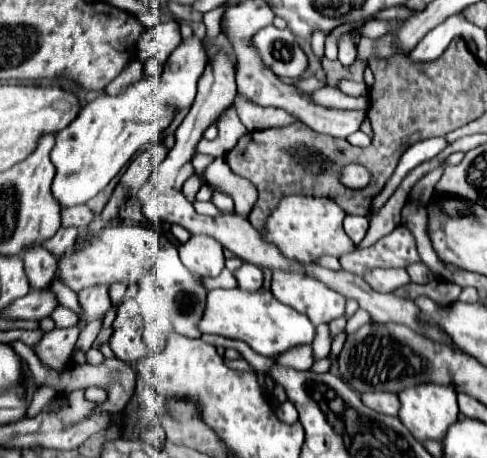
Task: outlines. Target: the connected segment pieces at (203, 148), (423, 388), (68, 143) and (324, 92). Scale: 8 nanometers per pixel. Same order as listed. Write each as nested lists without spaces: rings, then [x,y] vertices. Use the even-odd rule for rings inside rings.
[[[233,104],[224,111],[216,125],[220,128],[217,138],[213,141],[200,140],[193,158],[199,153],[223,156],[236,145],[240,137],[248,132]]]
[[[416,384],[408,386],[398,392],[400,398],[400,412],[398,418],[400,422],[418,438],[420,442],[424,438],[432,440],[442,440],[442,434],[446,434],[448,426],[458,420],[458,404],[456,404],[456,392],[450,384]]]
[[[144,76],[140,82],[128,86],[120,96],[102,94],[86,104],[78,112],[76,120],[58,132],[50,158],[56,166],[52,194],[60,208],[86,204],[108,186],[108,182],[122,170],[126,162],[130,162],[130,158],[140,148],[162,140],[162,132],[172,122],[174,110],[154,100],[154,84],[156,78]]]
[[[332,86],[316,90],[312,94],[312,102],[318,106],[324,106],[324,108],[350,108],[350,110],[366,110],[368,108],[368,96],[354,98]]]

